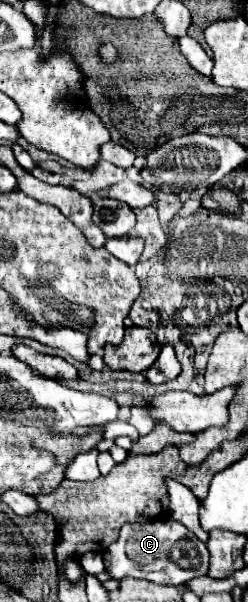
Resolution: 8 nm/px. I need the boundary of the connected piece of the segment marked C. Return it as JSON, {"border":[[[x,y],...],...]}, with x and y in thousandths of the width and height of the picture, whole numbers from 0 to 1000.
{"border":[[[694,862],[500,872],[476,899],[452,902],[411,919],[419,945],[435,949],[452,962],[492,962],[524,955],[556,962],[597,962],[629,972],[734,972],[782,962],[790,958],[790,905],[823,905],[823,902],[766,882],[734,882],[734,879],[742,875]]]}

